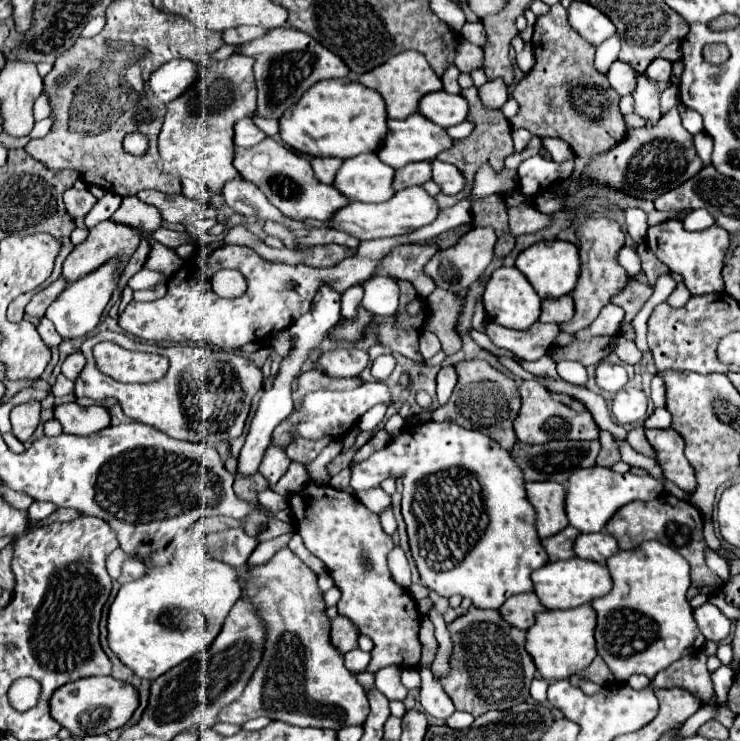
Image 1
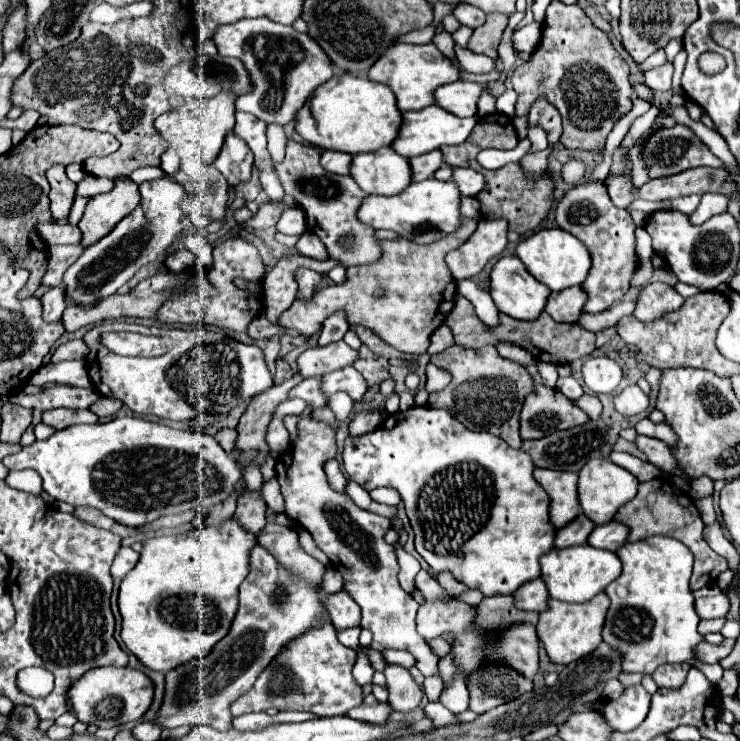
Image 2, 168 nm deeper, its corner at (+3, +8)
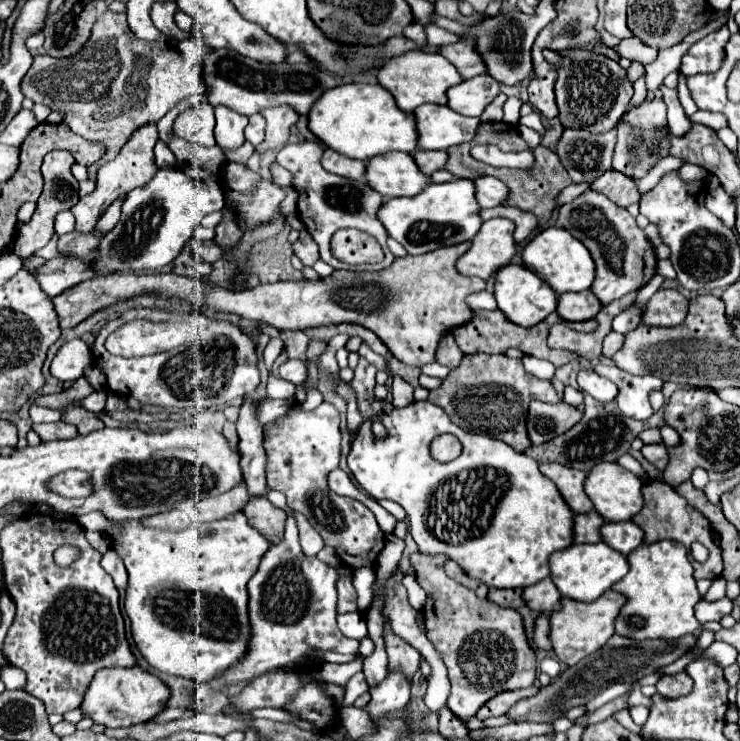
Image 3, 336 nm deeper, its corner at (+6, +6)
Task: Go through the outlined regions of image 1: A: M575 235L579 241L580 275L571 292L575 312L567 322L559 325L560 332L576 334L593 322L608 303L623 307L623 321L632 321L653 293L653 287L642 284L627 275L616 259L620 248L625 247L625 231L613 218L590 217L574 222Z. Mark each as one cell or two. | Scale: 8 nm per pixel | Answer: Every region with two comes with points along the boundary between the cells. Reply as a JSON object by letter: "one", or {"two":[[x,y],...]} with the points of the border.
{"A":{"two":[[628,275],[625,284],[610,299],[611,302]]}}

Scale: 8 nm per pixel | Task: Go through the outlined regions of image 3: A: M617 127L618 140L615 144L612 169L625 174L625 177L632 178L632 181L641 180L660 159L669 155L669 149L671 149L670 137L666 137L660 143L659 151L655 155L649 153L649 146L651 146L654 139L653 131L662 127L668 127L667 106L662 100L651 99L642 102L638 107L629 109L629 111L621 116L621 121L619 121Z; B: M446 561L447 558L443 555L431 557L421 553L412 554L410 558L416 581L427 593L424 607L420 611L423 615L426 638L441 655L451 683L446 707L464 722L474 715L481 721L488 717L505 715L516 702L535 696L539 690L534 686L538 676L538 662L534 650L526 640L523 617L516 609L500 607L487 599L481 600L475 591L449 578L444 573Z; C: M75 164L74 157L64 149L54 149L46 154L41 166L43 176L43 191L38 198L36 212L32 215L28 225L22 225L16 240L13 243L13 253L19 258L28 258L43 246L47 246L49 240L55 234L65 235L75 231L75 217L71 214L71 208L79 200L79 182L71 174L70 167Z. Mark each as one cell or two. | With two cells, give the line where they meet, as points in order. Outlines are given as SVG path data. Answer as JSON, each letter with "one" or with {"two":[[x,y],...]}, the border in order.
{"A":"one","B":{"two":[[533,685],[517,689],[503,689],[490,697],[475,712],[476,714]]},"C":{"two":[[70,209],[64,209],[55,216],[52,226],[55,232]]}}

